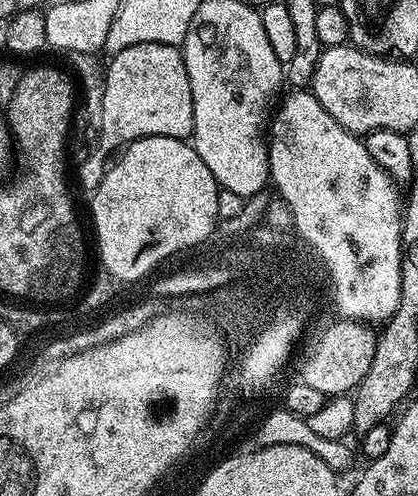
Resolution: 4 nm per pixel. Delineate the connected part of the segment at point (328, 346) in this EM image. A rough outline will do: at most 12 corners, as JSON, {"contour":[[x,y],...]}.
{"contour":[[335,319],[302,364],[301,383],[327,398],[353,393],[378,337]]}

